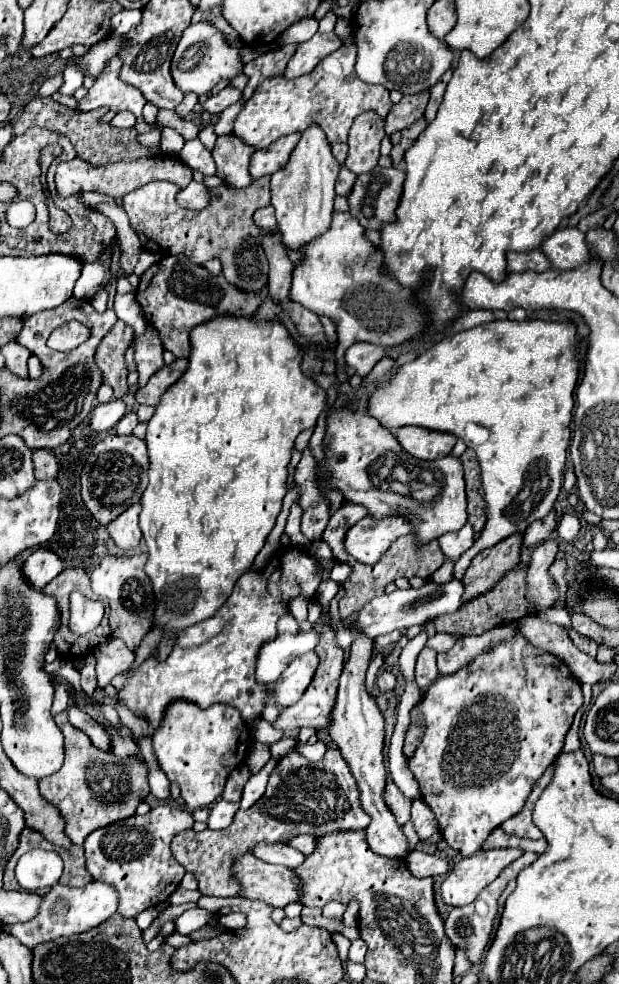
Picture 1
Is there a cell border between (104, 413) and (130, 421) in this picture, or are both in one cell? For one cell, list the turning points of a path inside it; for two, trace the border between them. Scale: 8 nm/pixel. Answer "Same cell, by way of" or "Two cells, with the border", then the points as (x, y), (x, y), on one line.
Two cells, with the border (112, 431), (114, 427), (119, 423), (119, 420), (121, 420), (121, 418), (123, 418), (123, 416), (126, 414)

